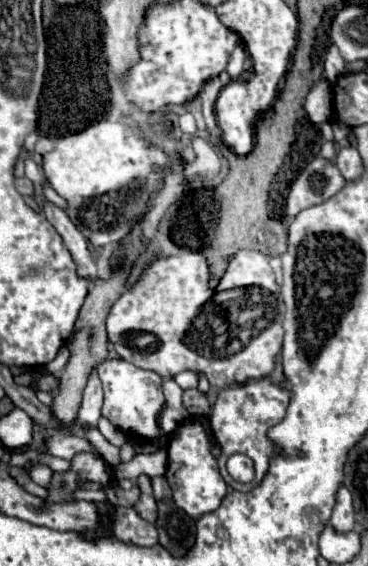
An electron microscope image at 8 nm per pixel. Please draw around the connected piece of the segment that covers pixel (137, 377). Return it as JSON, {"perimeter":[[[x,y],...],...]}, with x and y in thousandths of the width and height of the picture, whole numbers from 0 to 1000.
{"perimeter":[[[285,634],[264,648],[264,659],[285,694],[280,737],[296,740],[302,751],[329,758],[334,765],[361,765],[389,779],[410,779],[416,772],[427,772],[438,765],[427,740],[448,712],[448,701],[438,691],[438,666],[416,655],[389,655],[334,634]]]}

